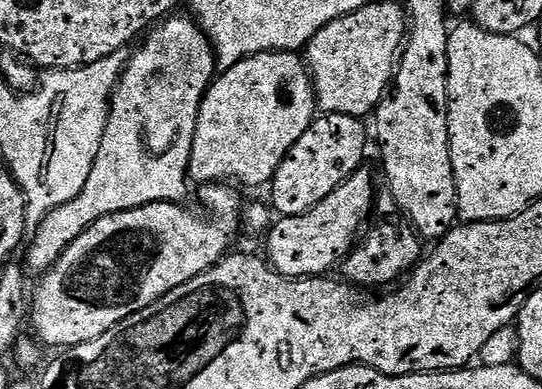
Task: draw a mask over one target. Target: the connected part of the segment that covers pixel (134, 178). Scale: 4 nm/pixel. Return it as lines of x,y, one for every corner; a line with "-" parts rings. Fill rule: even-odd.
179,17
164,18
138,44
140,47
136,49
135,55
133,51
128,58
127,68
123,70
119,84
111,94
111,110
107,112
101,149
97,149
97,157
93,161
93,169
89,169
89,181
85,181
85,189
81,189
81,193
77,193
73,201
49,212
34,228
35,236
33,231
26,244
28,263
26,266
32,272
35,270
36,273
42,273
48,267
52,267
61,257
61,253
65,253
69,244
77,237
81,237
81,233
85,233
85,229
89,229
101,217
109,217
118,211
127,211
130,207
166,203
182,193
183,178
186,180
189,175
197,117
203,99
207,96
207,88
216,78
217,66
215,50
198,22
191,17
175,18

